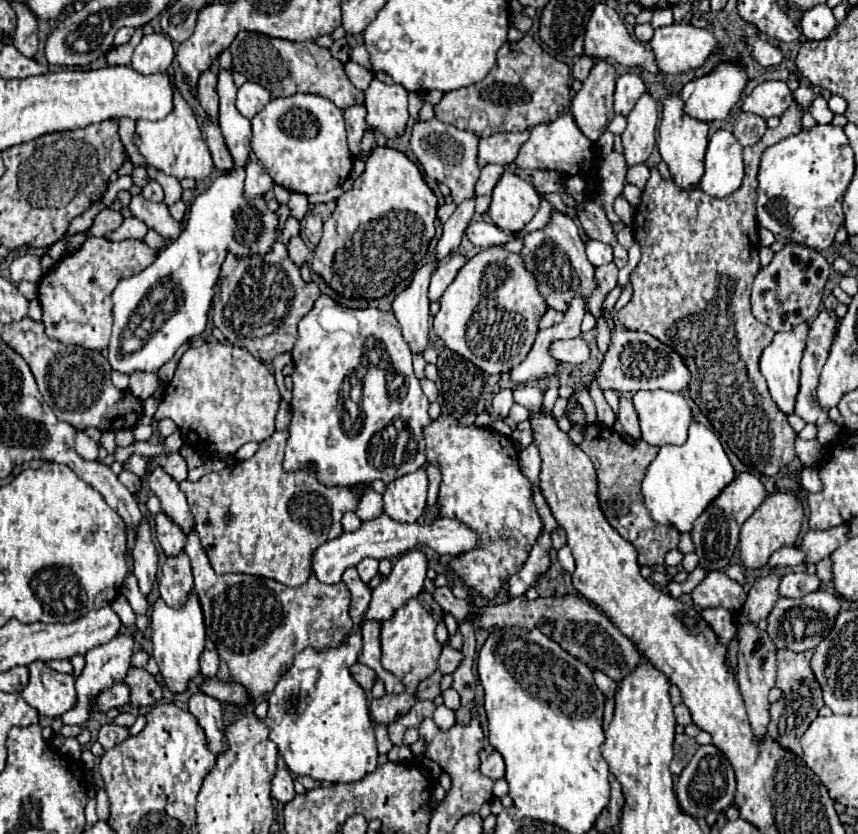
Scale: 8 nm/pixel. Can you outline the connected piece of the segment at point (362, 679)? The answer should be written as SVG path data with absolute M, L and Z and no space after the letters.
M356 663L356 665L352 665L352 675L354 675L354 679L360 683L360 687L362 689L366 689L366 691L370 691L372 689L372 685L374 685L374 681L376 681L376 671L374 669L370 669L370 667L366 667L366 665L362 665L362 663Z

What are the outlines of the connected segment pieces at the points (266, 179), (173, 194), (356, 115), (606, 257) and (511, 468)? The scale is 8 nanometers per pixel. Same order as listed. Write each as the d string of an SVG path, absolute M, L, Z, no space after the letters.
M250 161L246 165L246 181L244 181L244 197L256 199L264 197L274 187L272 177L266 173L266 169L260 163Z
M146 167L146 171L150 173L150 177L154 177L160 185L162 185L162 189L164 189L164 203L166 205L174 205L176 201L180 201L180 197L182 197L182 187L180 187L180 181L176 179L176 177L168 177L168 175L164 175L164 173L158 173L156 169L150 169L150 167Z
M352 105L344 111L346 117L346 131L348 131L348 147L352 155L358 155L358 145L366 129L366 107L364 105Z
M588 241L586 243L586 255L594 267L606 265L612 261L612 247L602 243L602 241Z
M444 413L424 427L424 441L426 441L426 463L438 465L442 473L438 489L440 517L450 519L458 517L458 521L468 525L480 537L480 545L476 549L456 555L448 565L476 595L484 599L494 599L496 593L502 589L502 583L522 569L532 545L543 531L542 519L532 501L532 483L522 473L518 463L518 445L512 441L512 437L500 435L494 429L478 425L460 425L458 419Z

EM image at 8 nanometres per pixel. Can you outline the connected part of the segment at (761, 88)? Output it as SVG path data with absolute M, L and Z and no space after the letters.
M764 81L744 99L742 111L756 113L762 119L780 117L790 107L792 99L794 95L784 81Z

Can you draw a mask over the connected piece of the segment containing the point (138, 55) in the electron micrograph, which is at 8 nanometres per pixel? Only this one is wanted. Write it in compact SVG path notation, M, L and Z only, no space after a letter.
M164 33L144 35L132 55L132 67L142 75L166 73L172 61L174 61L174 47L170 37L166 37Z

